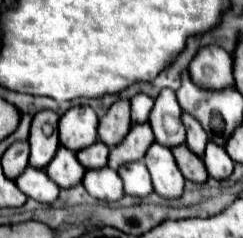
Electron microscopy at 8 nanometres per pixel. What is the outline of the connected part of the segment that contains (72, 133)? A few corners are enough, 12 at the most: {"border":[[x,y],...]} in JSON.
{"border":[[78,105],[60,117],[60,143],[80,151],[96,143],[98,117]]}

